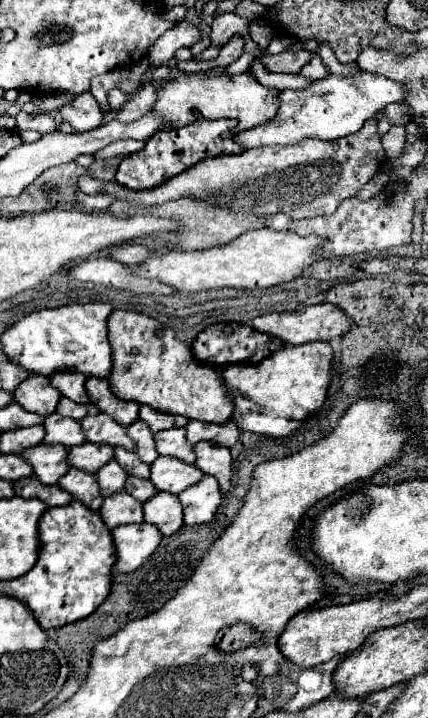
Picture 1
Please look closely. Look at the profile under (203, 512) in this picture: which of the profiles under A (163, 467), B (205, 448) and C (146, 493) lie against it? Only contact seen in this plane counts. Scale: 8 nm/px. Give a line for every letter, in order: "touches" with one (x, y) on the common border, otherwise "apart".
A: touches (191, 485)
B: touches (217, 482)
C: apart

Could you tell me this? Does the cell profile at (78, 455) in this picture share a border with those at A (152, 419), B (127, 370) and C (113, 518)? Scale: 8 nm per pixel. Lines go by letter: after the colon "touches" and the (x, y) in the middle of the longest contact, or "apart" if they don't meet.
A: apart
B: apart
C: apart

